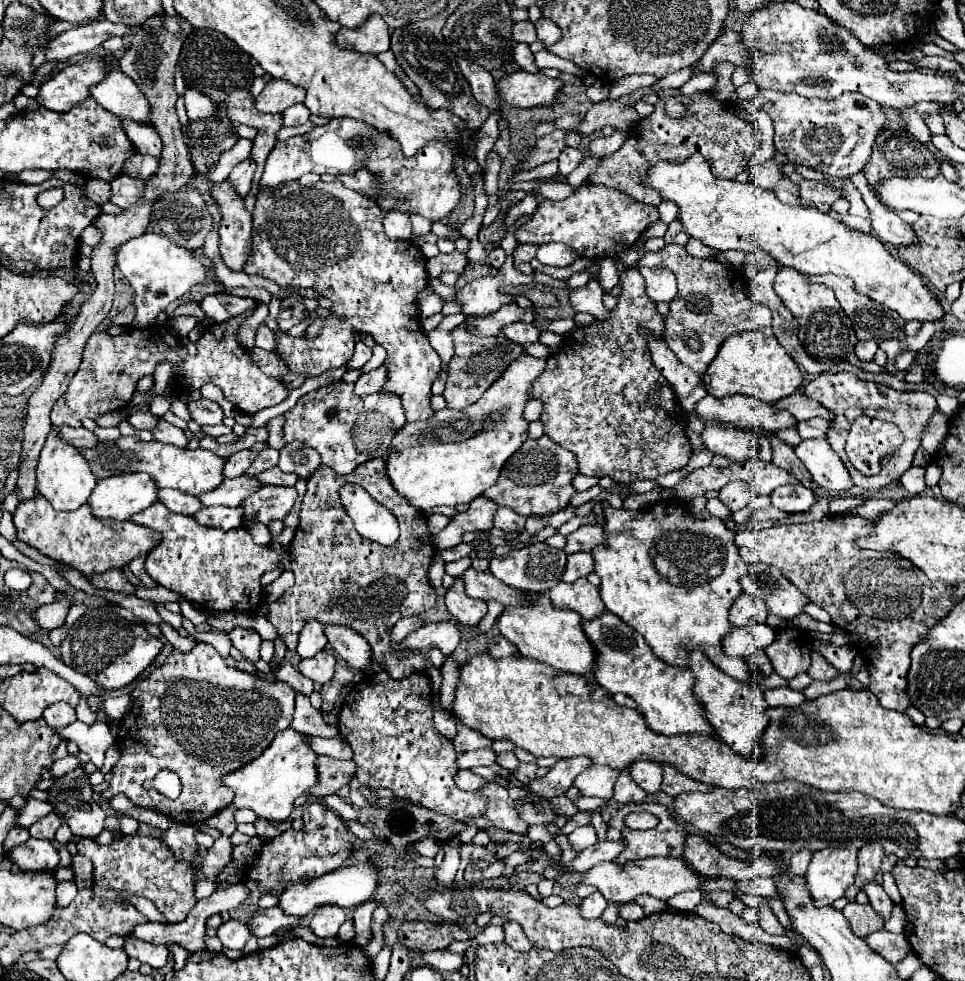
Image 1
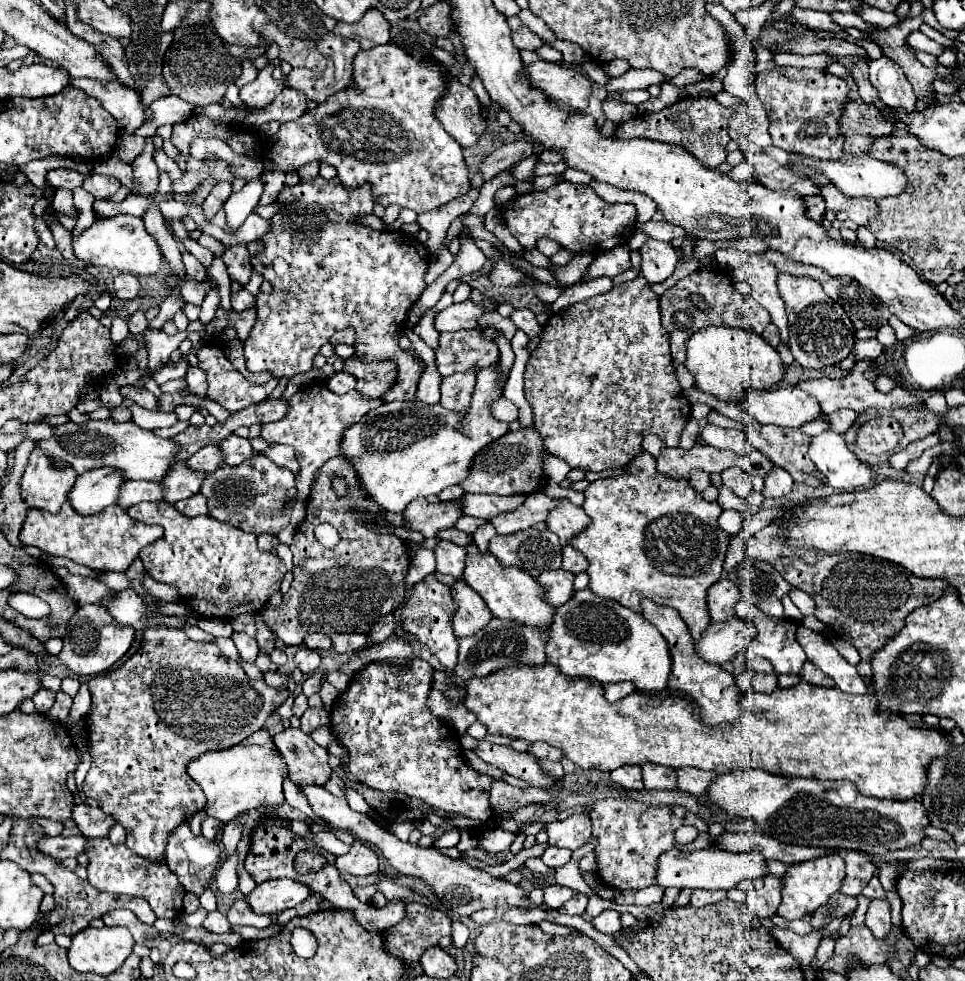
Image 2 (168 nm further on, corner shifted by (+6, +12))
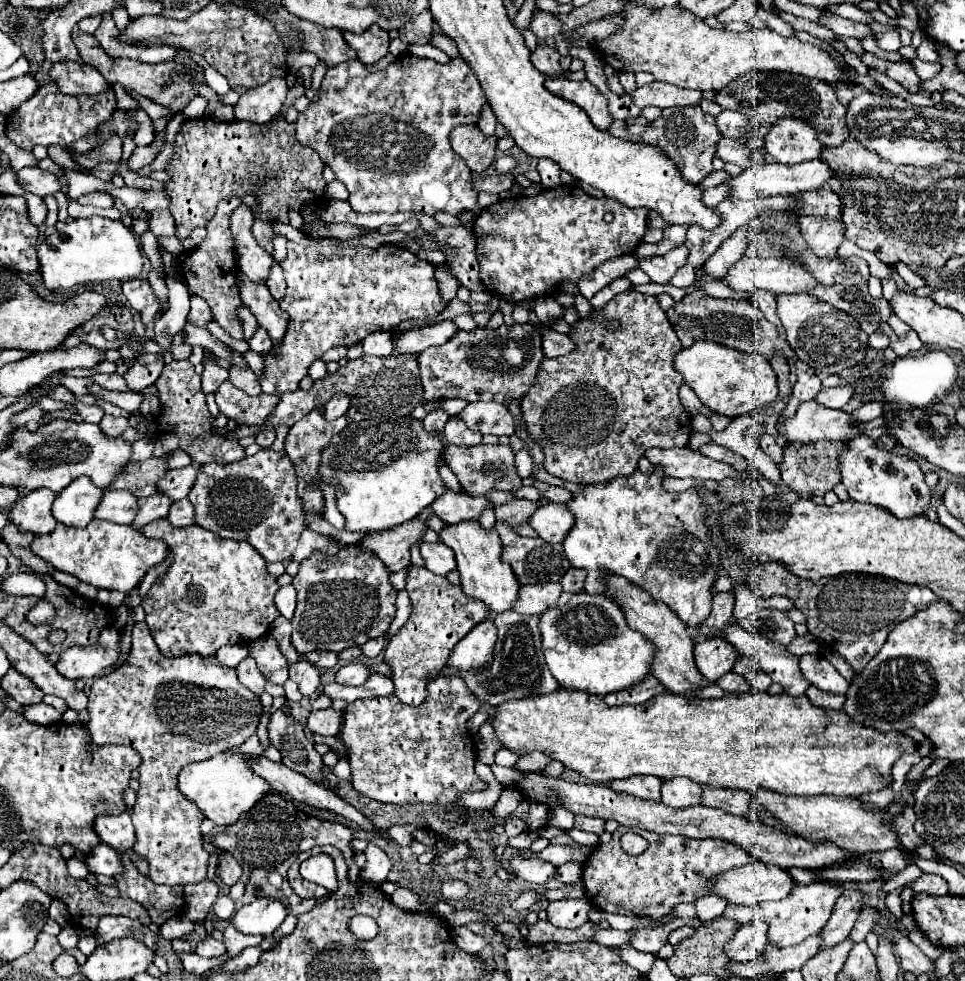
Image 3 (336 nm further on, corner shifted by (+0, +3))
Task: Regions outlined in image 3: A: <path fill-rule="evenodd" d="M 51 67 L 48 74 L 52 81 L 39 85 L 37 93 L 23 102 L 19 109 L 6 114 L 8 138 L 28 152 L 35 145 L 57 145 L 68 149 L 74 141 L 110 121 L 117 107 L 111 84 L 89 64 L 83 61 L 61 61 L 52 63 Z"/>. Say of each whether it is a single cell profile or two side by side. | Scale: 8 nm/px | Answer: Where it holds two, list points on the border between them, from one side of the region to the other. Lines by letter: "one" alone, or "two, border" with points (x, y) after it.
A: two, border (53, 80), (64, 93), (74, 96), (81, 93), (95, 94), (103, 92), (110, 87)

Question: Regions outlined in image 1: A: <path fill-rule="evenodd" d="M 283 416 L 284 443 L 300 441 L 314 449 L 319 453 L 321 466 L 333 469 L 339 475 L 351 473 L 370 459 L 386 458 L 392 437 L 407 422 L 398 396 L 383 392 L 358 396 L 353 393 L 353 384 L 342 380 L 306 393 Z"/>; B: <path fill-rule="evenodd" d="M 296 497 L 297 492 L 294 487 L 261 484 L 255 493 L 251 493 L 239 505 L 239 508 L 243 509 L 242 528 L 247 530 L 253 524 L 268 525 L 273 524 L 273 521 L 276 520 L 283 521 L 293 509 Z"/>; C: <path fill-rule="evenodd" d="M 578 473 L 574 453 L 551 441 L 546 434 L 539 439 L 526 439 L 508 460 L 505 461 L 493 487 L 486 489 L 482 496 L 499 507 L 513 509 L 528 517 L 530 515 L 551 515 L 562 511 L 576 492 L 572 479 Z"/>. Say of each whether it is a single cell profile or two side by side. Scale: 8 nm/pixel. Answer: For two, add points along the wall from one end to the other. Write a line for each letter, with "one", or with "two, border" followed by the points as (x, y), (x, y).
A: one
B: one
C: one

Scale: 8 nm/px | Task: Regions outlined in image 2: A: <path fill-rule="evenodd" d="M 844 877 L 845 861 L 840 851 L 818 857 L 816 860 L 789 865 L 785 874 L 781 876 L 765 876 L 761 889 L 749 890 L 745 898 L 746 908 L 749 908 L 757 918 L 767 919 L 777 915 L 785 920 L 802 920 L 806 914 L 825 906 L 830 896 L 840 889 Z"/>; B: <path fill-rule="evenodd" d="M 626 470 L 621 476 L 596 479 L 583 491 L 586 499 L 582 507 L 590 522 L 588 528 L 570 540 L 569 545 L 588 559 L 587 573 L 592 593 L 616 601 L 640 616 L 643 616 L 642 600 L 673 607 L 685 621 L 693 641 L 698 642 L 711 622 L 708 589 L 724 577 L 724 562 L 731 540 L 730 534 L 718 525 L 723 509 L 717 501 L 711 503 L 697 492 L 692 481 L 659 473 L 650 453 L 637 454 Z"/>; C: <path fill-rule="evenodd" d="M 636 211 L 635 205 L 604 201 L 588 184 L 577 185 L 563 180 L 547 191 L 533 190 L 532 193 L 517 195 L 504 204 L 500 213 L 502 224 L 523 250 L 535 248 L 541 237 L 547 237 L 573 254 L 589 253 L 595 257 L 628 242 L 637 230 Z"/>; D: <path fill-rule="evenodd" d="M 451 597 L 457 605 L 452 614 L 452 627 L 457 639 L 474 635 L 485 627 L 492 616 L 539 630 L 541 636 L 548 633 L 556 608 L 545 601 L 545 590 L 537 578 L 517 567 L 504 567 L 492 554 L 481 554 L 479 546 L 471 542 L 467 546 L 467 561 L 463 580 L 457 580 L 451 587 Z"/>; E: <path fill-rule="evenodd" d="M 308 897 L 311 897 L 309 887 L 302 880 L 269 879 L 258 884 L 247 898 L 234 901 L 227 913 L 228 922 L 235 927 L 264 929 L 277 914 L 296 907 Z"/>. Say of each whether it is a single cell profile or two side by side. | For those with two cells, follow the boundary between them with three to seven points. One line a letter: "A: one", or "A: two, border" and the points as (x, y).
A: two, border (782, 875), (784, 882), (780, 890), (780, 902), (776, 914)
B: one
C: one
D: two, border (463, 580), (481, 598), (492, 615)
E: two, border (247, 897), (247, 902), (254, 911), (275, 915)

